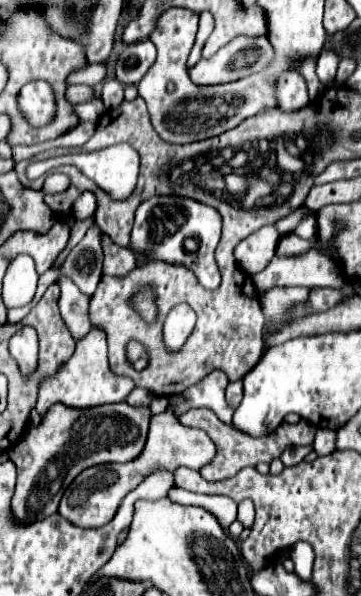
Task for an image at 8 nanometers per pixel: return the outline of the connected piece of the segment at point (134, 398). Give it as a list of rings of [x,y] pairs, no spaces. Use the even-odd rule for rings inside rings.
[[[134,388],[125,402],[132,406],[149,405],[154,394],[143,388]]]

